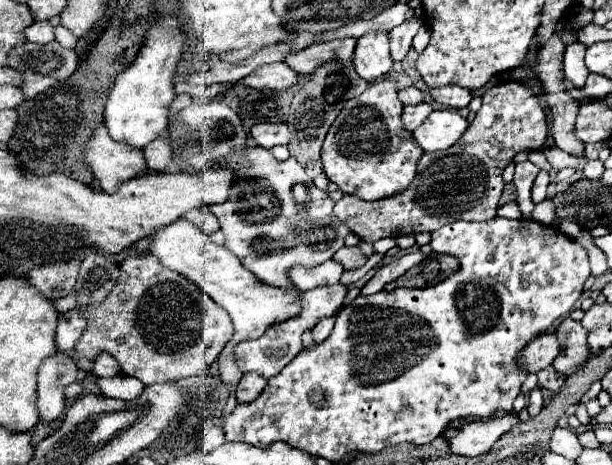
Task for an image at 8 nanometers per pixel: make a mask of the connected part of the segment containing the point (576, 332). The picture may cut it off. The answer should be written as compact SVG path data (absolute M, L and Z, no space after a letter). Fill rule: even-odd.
M565 318L557 330L555 336L559 336L561 342L561 352L559 356L553 360L553 366L559 372L565 374L573 374L575 370L579 370L587 356L589 356L589 348L587 348L587 330L581 326L581 322L575 322L571 318Z

